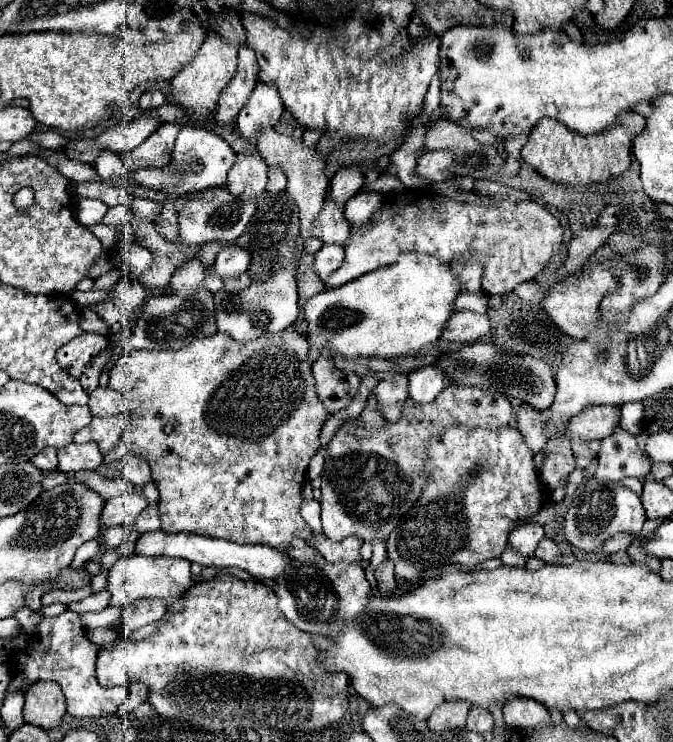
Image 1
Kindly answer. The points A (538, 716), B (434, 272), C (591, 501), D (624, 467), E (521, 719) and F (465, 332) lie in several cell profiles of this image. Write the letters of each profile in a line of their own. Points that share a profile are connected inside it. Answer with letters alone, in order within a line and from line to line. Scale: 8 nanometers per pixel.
A E
B
C
D
F

